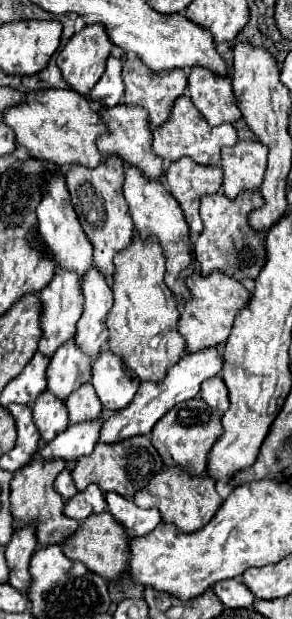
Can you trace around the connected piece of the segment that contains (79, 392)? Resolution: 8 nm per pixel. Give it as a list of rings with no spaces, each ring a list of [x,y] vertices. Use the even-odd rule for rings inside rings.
[[[91,384],[79,386],[71,396],[65,400],[65,406],[69,410],[69,424],[91,422],[91,420],[101,418],[103,406]],[[71,396],[73,396],[73,414],[71,414]]]

